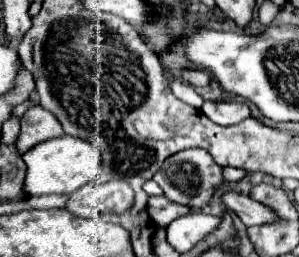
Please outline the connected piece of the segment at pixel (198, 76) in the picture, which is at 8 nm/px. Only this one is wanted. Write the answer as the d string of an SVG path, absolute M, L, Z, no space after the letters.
M182 69L180 79L184 83L194 85L194 87L206 87L212 81L212 77L210 77L208 71L198 71L198 69Z

